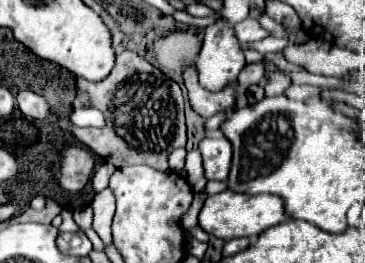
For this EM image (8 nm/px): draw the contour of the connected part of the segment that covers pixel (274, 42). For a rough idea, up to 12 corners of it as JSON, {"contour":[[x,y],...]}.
{"contour":[[269,36],[244,44],[243,50],[254,49],[262,56],[282,52],[292,42]]}

